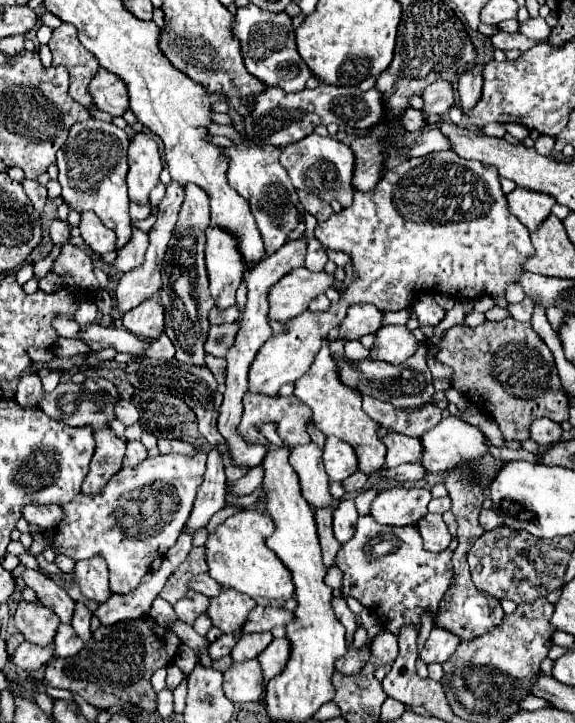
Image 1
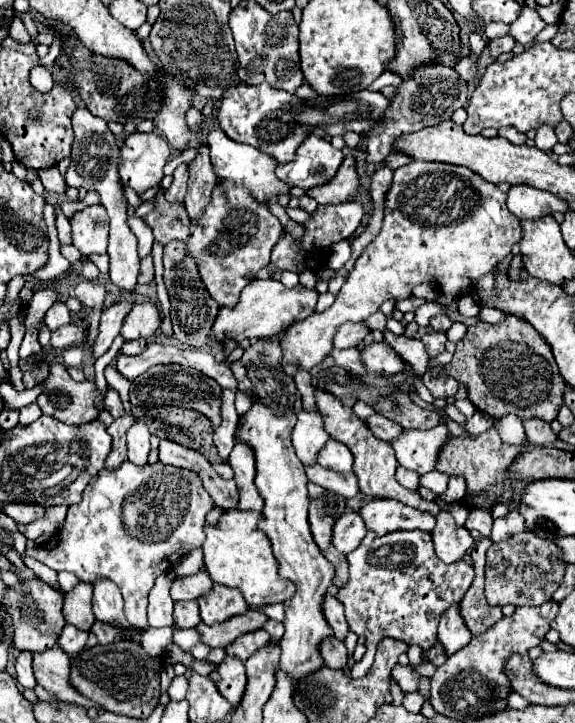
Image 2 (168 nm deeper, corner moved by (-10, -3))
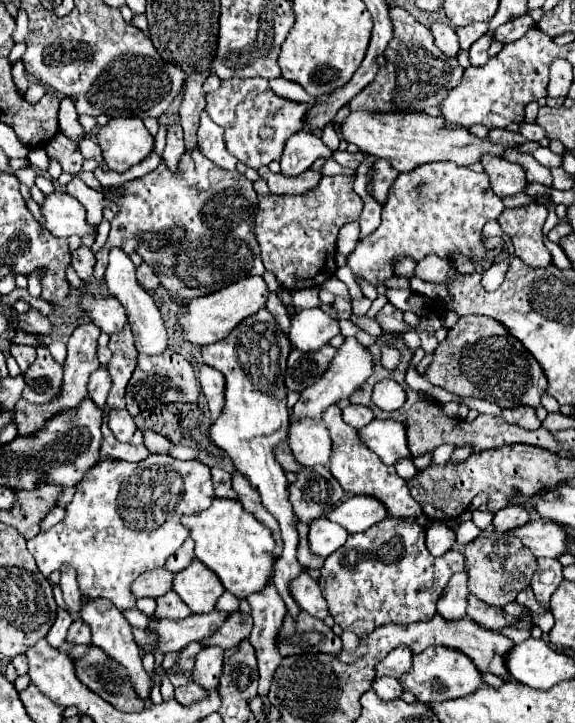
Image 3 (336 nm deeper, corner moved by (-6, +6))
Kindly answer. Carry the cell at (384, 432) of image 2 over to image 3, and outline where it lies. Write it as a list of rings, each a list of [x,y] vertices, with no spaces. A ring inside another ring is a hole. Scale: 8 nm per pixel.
[[[348,405],[342,409],[342,417],[348,425],[352,425],[354,429],[360,429],[362,425],[368,425],[374,419],[374,413],[372,409],[362,405]]]

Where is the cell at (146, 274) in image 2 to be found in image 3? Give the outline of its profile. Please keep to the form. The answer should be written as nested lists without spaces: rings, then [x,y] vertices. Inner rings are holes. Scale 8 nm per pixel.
[[[142,263],[142,265],[136,269],[136,279],[138,279],[138,283],[140,283],[146,291],[154,291],[154,289],[160,285],[156,273],[154,273],[152,267],[146,265],[146,263]]]

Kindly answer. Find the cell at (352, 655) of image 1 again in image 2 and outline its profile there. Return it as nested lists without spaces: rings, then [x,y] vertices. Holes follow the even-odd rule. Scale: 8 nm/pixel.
[[[326,638],[320,646],[322,654],[324,654],[324,662],[328,668],[346,668],[348,664],[348,650],[344,646],[344,642],[340,642],[338,638]]]

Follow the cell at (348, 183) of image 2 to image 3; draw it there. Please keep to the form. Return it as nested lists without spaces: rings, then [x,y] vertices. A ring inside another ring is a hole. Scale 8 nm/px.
[[[324,159],[316,161],[312,167],[308,167],[308,171],[296,175],[296,177],[284,177],[282,173],[272,173],[268,167],[258,169],[260,177],[264,177],[268,181],[268,189],[274,195],[300,195],[306,193],[308,189],[314,189],[322,177],[320,169],[324,165]]]

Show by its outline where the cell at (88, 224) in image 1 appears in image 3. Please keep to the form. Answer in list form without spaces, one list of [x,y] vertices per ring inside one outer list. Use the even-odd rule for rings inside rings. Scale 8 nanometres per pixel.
[[[64,191],[46,195],[40,213],[44,217],[44,229],[54,237],[84,237],[96,233],[96,229],[86,223],[86,209],[82,203]]]

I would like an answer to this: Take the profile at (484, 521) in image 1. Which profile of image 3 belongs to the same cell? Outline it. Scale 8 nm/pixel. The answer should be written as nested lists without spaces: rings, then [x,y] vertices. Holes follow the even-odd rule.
[[[504,507],[494,515],[492,525],[496,527],[496,533],[506,533],[508,529],[516,529],[520,525],[526,525],[530,521],[530,515],[524,507]]]

